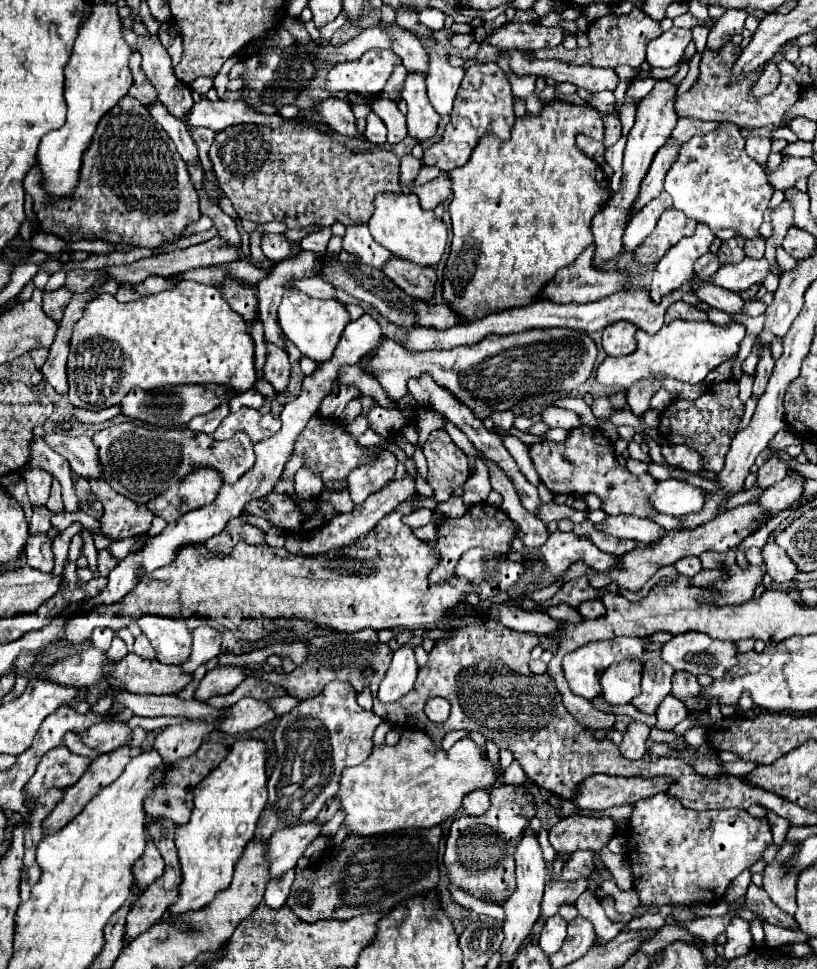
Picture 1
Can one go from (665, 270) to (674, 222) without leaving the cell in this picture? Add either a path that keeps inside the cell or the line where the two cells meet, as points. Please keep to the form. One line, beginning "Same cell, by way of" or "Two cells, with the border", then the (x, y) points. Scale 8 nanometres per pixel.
Two cells, with the border (654, 266), (664, 257), (666, 252), (669, 252), (674, 247), (674, 244), (677, 244), (685, 237), (692, 236), (699, 223)

